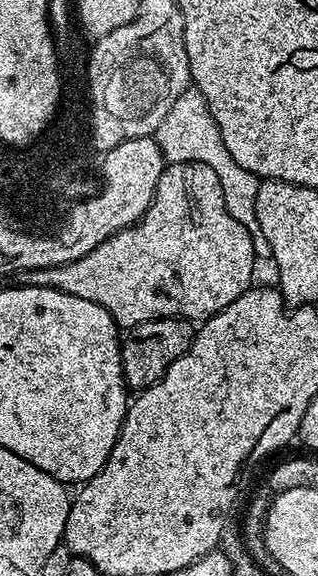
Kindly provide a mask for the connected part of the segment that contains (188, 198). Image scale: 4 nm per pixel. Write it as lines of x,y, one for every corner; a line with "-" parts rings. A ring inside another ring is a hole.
167,163
161,181
157,181
153,201
138,223
110,235
97,249
72,263
20,271
17,279
28,287
52,287
73,297
85,297
85,301
101,305
120,328
130,329
154,319
178,317
202,321
224,311
252,286
250,278
255,257
251,234
225,209
225,193
217,173
213,173
209,165
200,163

